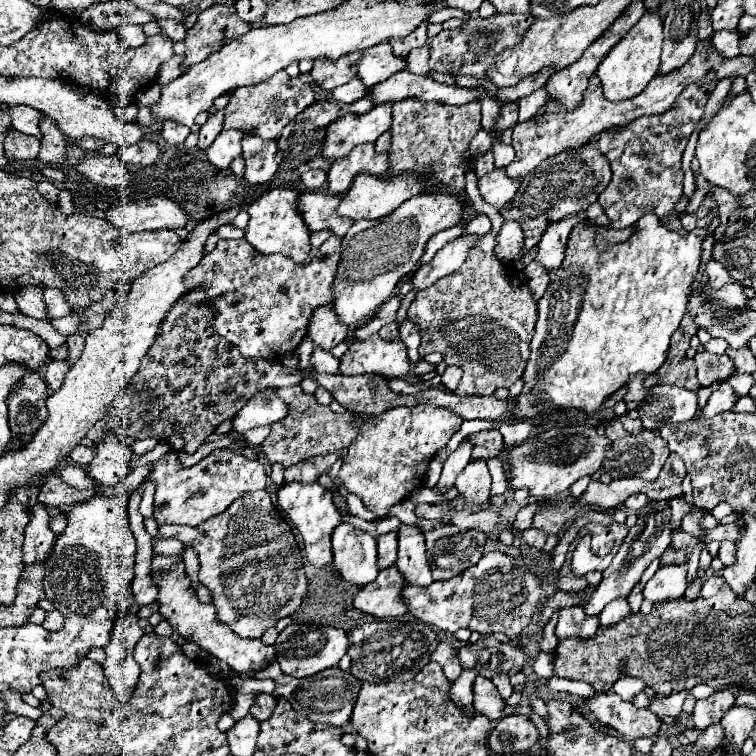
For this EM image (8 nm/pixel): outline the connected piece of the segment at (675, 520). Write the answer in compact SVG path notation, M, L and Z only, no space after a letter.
M674 498L668 502L670 508L672 508L672 528L680 528L680 522L682 518L690 512L690 506L686 504L684 498Z

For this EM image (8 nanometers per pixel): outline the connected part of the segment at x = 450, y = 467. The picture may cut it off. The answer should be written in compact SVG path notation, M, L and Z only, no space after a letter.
M464 438L460 442L460 446L450 454L450 458L444 462L444 468L442 468L442 476L440 476L440 482L438 482L438 488L442 490L450 490L454 486L454 480L456 476L464 470L464 466L468 464L468 460L472 458L472 444L468 438Z

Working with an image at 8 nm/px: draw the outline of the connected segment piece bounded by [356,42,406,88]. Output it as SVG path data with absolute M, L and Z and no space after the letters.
M382 42L378 46L364 50L364 58L356 66L358 66L358 78L368 88L388 80L394 72L400 72L406 68L404 58L398 58L392 54L390 42Z

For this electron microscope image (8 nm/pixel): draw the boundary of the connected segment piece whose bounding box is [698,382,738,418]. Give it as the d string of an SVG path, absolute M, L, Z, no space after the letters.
M724 382L716 392L712 392L708 404L702 408L702 412L700 412L698 418L712 418L712 416L716 416L716 414L720 414L720 412L732 410L736 398L738 398L736 392L730 388L728 382Z

